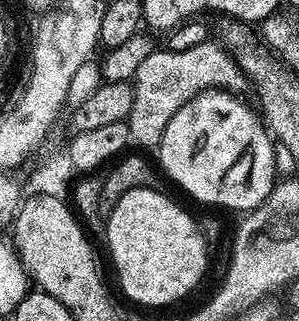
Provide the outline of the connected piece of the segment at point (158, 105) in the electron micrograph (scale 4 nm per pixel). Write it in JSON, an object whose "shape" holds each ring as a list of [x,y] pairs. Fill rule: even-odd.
{"shape":[[[206,41],[195,45],[191,49],[171,51],[168,49],[155,49],[139,65],[135,78],[132,80],[135,93],[135,105],[127,120],[129,124],[129,137],[134,144],[141,147],[160,148],[161,138],[165,132],[167,121],[183,109],[185,103],[190,103],[197,95],[204,91],[227,91],[241,93],[247,78],[232,50],[220,47],[214,41]]]}

